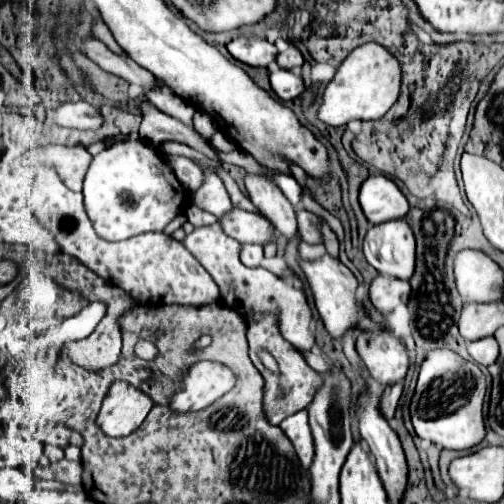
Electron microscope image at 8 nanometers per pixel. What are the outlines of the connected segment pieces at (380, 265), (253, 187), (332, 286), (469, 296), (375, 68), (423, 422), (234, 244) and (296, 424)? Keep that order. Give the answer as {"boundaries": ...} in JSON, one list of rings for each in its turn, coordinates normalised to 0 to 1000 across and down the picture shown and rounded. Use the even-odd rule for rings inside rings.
{"boundaries":[[[[804,433],[732,448],[720,504],[752,544],[800,556],[815,552],[823,532],[823,472]]],[[[490,345],[486,373],[490,373],[494,393],[506,405],[506,413],[526,433],[534,433],[542,440],[542,448],[565,472],[581,472],[589,460],[585,413],[573,405],[573,397],[562,389],[562,381],[546,369],[546,361],[534,349]]],[[[641,504],[633,516],[605,516],[593,512],[593,532],[613,563],[613,575],[621,583],[629,619],[649,651],[649,659],[661,671],[677,671],[685,663],[688,651],[696,651],[700,643],[708,643],[708,635],[716,631],[720,615],[712,615],[712,603],[704,595],[704,575],[708,575],[708,552],[700,548],[700,540],[669,512],[661,512],[657,504]]],[[[915,496],[899,516],[899,548],[907,579],[931,599],[994,595],[998,540],[950,496]]],[[[744,83],[720,87],[677,123],[657,163],[645,171],[629,234],[649,250],[685,250],[692,238],[752,238],[784,206],[792,167],[792,123],[760,91]]],[[[855,694],[835,722],[812,821],[831,869],[887,893],[931,893],[962,865],[958,845],[962,746],[946,722],[919,714],[895,694]]],[[[431,444],[387,452],[379,464],[363,472],[363,488],[379,496],[379,504],[403,524],[403,532],[423,548],[438,575],[438,603],[470,615],[474,623],[490,627],[498,619],[554,619],[554,647],[565,675],[573,675],[597,698],[613,698],[625,687],[617,615],[609,607],[605,583],[573,563],[569,556],[538,544],[526,532],[490,532],[474,516],[474,480],[454,472]]],[[[601,812],[573,829],[565,829],[554,849],[569,861],[569,869],[581,877],[585,897],[601,921],[601,929],[613,929],[621,917],[621,861],[609,833],[609,813]]]]}

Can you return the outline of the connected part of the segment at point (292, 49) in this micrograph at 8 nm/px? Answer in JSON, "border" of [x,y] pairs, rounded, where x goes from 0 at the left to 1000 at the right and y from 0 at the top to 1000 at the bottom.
{"border":[[[573,91],[565,103],[558,103],[550,111],[550,127],[565,139],[581,139],[581,135],[593,135],[601,127],[601,111],[597,111],[589,91]]]}

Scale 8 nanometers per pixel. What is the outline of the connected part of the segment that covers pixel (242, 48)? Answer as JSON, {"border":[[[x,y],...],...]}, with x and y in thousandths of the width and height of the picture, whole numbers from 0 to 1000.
{"border":[[[470,71],[450,83],[450,99],[466,119],[494,131],[530,131],[550,111],[546,87],[510,71]]]}

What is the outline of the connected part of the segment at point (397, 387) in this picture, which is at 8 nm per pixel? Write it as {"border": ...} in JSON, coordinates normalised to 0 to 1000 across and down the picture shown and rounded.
{"border":[[[792,758],[792,762],[776,762],[776,766],[764,766],[764,774],[760,774],[756,817],[760,817],[760,825],[764,825],[768,833],[772,833],[772,829],[780,829],[780,821],[784,821],[788,798],[792,798],[792,790],[796,790],[796,770],[800,770],[800,762]]]}

